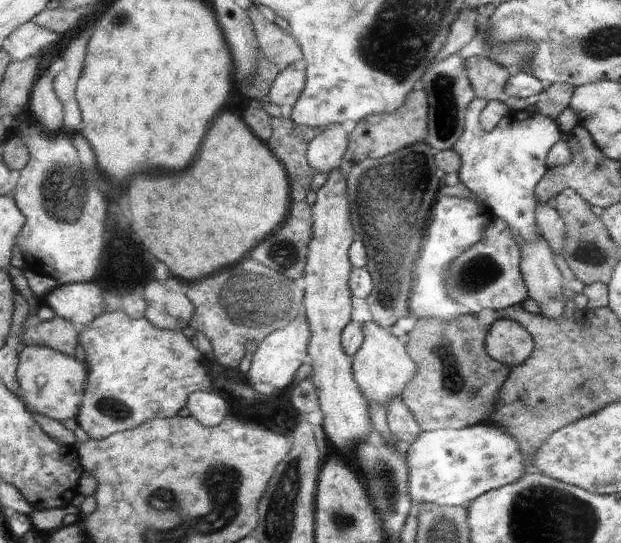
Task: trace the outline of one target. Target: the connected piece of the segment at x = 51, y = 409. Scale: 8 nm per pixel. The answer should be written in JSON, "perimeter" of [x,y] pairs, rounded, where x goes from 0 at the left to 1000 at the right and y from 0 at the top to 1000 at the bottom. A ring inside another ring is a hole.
{"perimeter":[[[34,635],[26,702],[29,731],[52,762],[79,768],[97,779],[122,772],[129,731],[138,709],[138,680],[121,656],[103,654],[77,637]]]}

